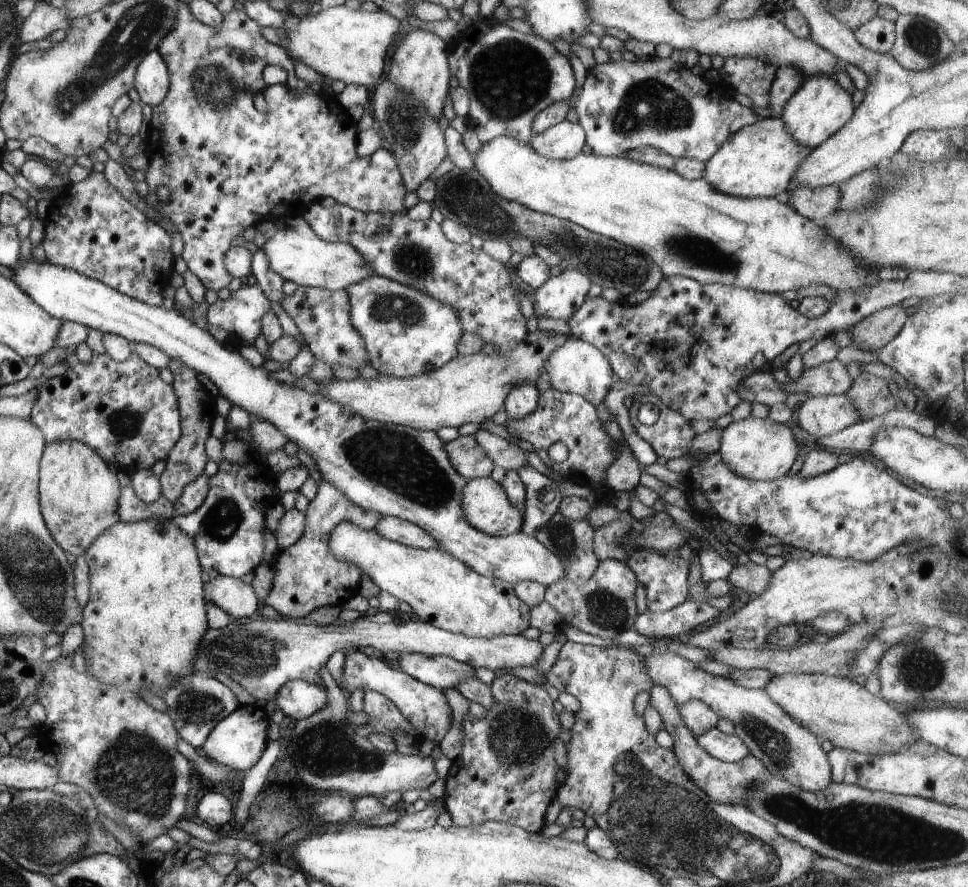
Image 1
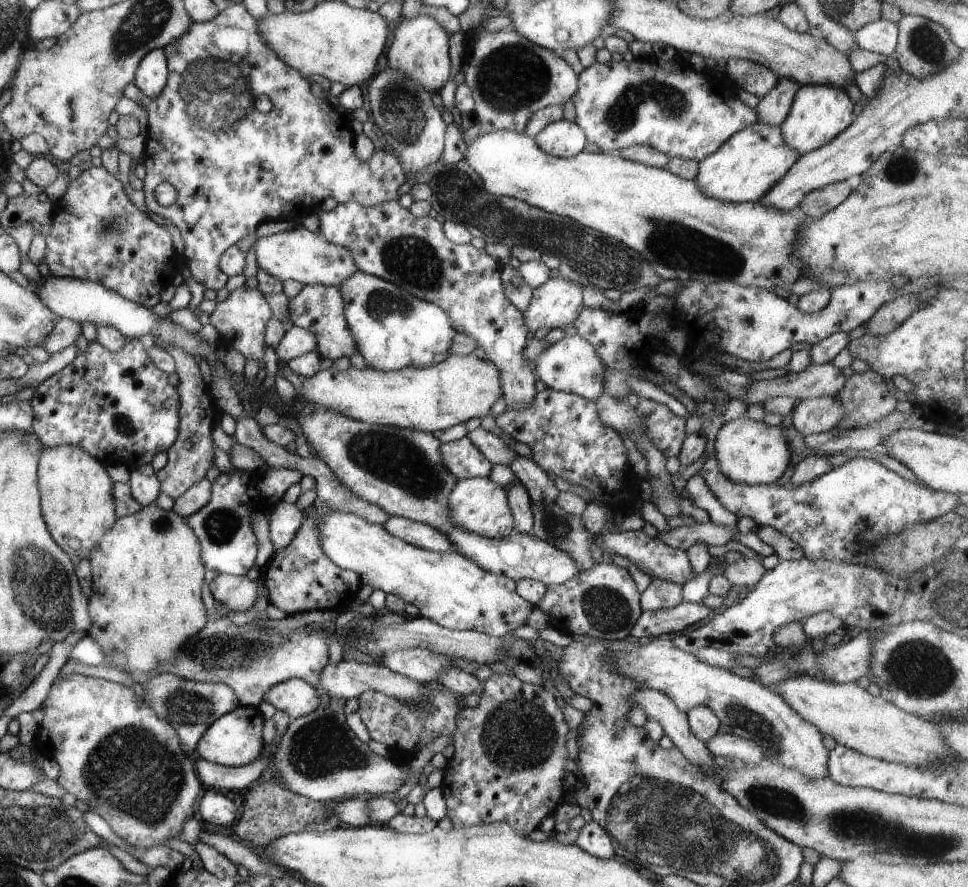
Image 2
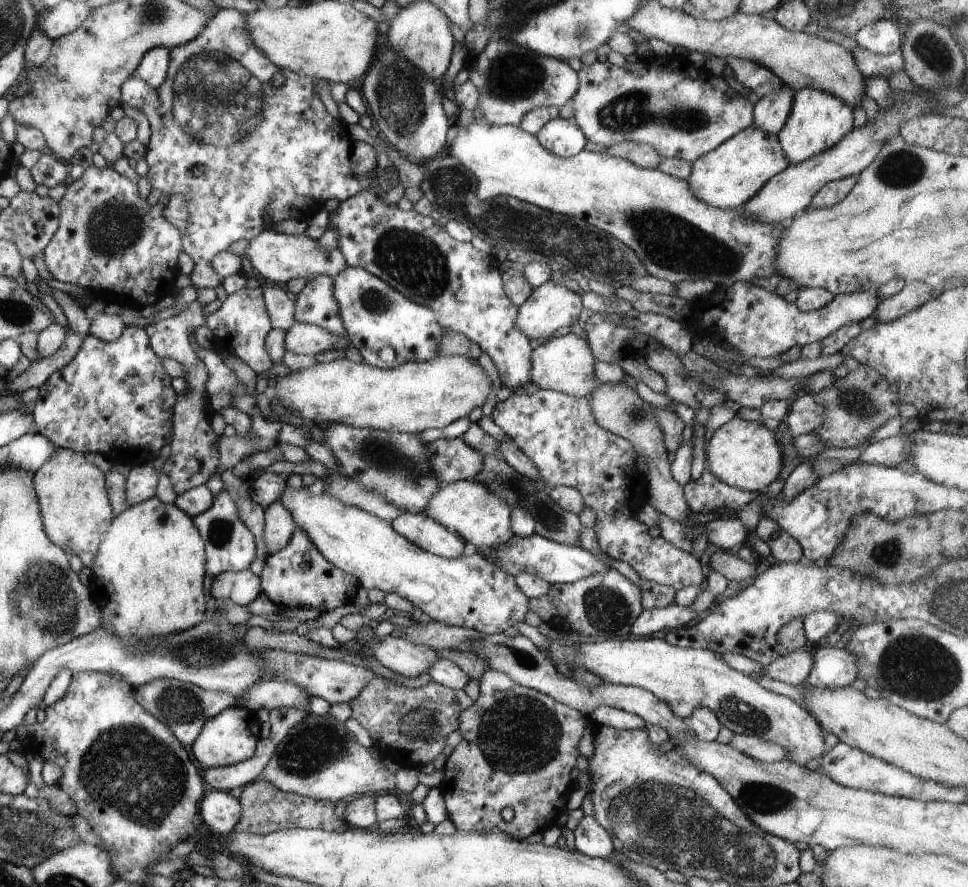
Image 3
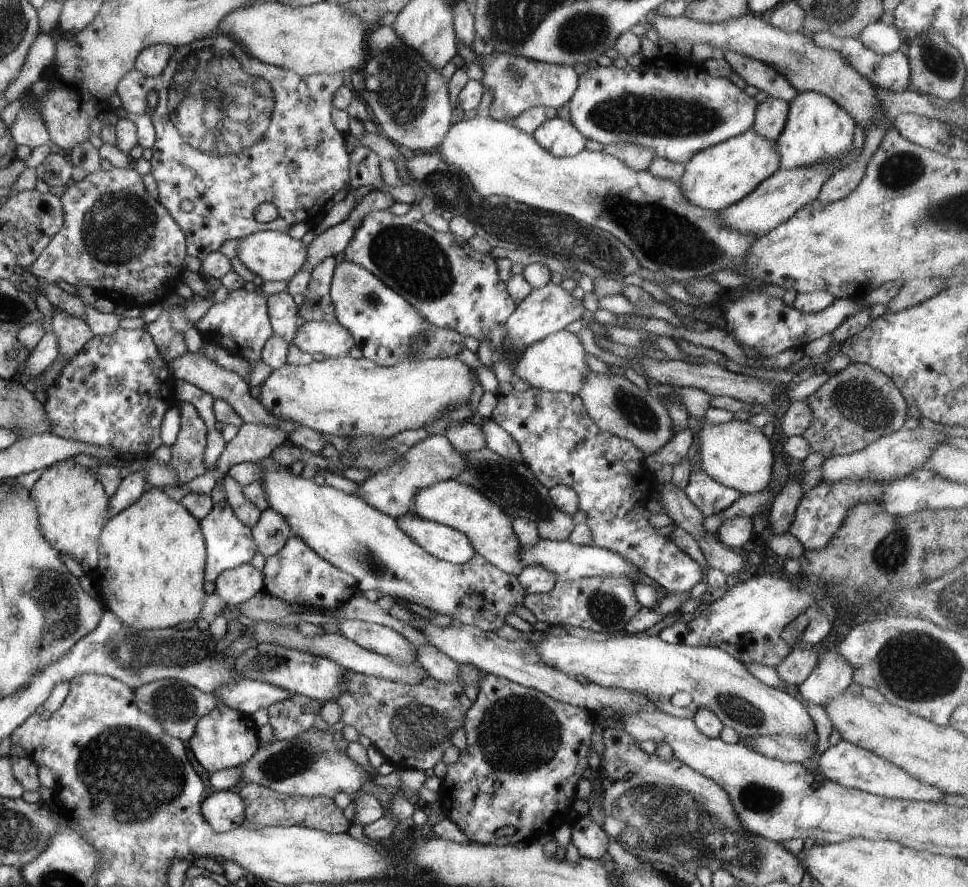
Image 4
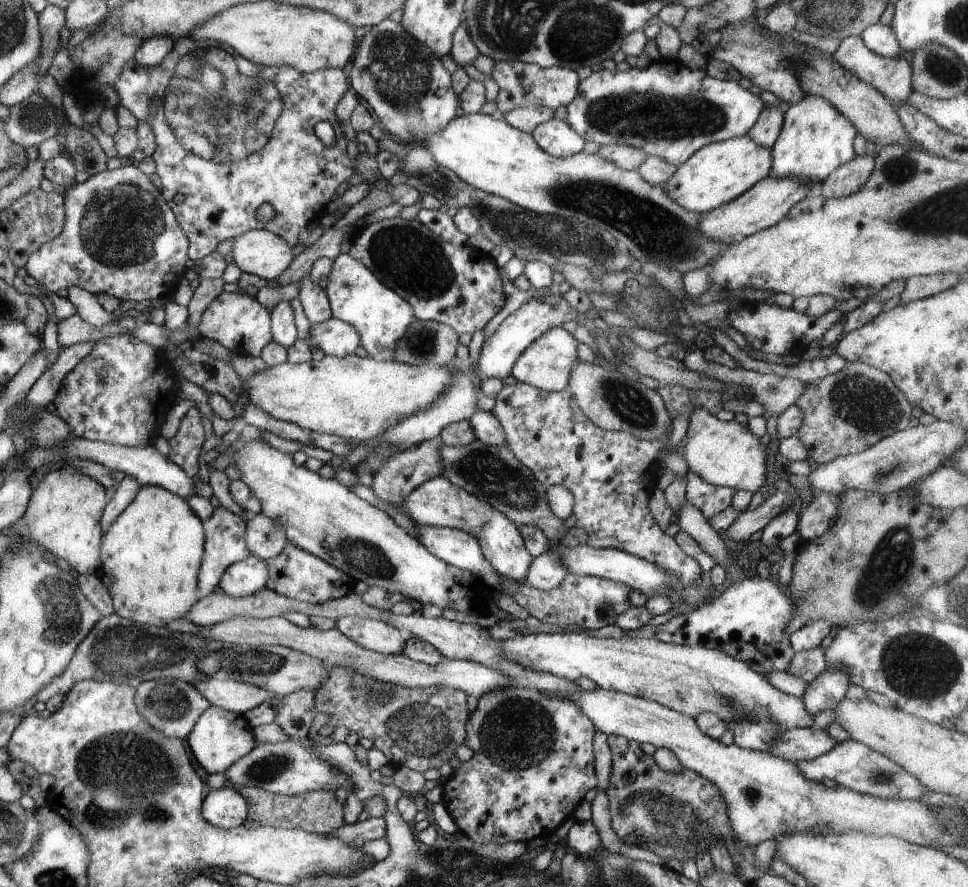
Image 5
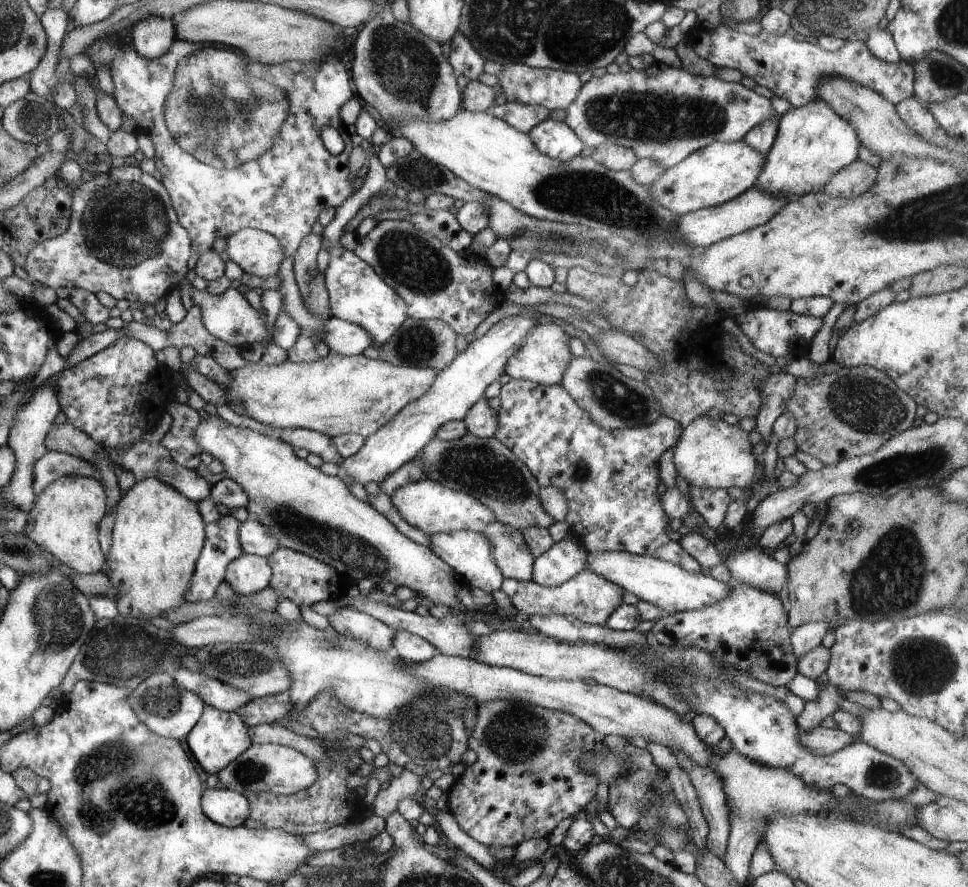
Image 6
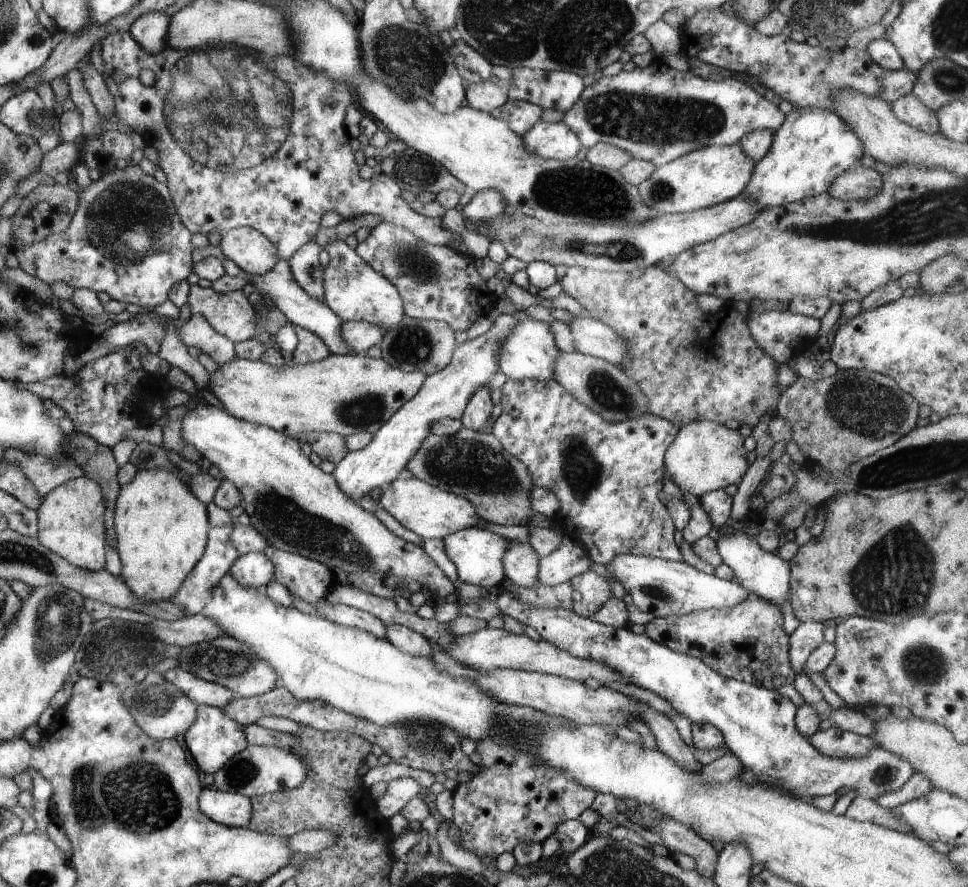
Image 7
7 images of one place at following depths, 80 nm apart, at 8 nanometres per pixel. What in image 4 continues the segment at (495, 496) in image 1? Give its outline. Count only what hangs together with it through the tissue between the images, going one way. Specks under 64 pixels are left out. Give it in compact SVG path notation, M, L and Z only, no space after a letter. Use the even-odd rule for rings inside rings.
M450 479L420 489L414 495L411 512L465 534L475 552L500 570L515 577L524 570L519 554L521 544L514 534L511 516L473 486L458 479Z

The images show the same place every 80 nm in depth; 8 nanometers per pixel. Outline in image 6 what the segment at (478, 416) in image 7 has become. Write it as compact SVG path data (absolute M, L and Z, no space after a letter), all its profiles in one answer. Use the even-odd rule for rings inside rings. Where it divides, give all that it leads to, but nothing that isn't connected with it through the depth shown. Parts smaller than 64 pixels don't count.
M484 397L474 403L462 422L466 425L467 432L474 436L484 440L496 439L497 412L488 405Z

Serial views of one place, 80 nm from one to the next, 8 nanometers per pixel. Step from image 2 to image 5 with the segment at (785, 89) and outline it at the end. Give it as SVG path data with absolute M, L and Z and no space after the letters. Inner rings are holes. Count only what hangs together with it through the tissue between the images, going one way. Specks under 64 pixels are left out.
M768 105L759 112L756 124L747 132L759 145L771 149L777 141L784 122L784 112L780 105Z

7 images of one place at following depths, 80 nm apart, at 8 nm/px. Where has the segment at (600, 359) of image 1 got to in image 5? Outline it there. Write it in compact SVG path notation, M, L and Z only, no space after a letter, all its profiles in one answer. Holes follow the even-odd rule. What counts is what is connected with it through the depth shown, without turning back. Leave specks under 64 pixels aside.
M563 327L551 328L522 351L511 370L511 375L520 383L532 385L546 392L564 390L568 386L572 369L580 362L578 345L576 338Z

